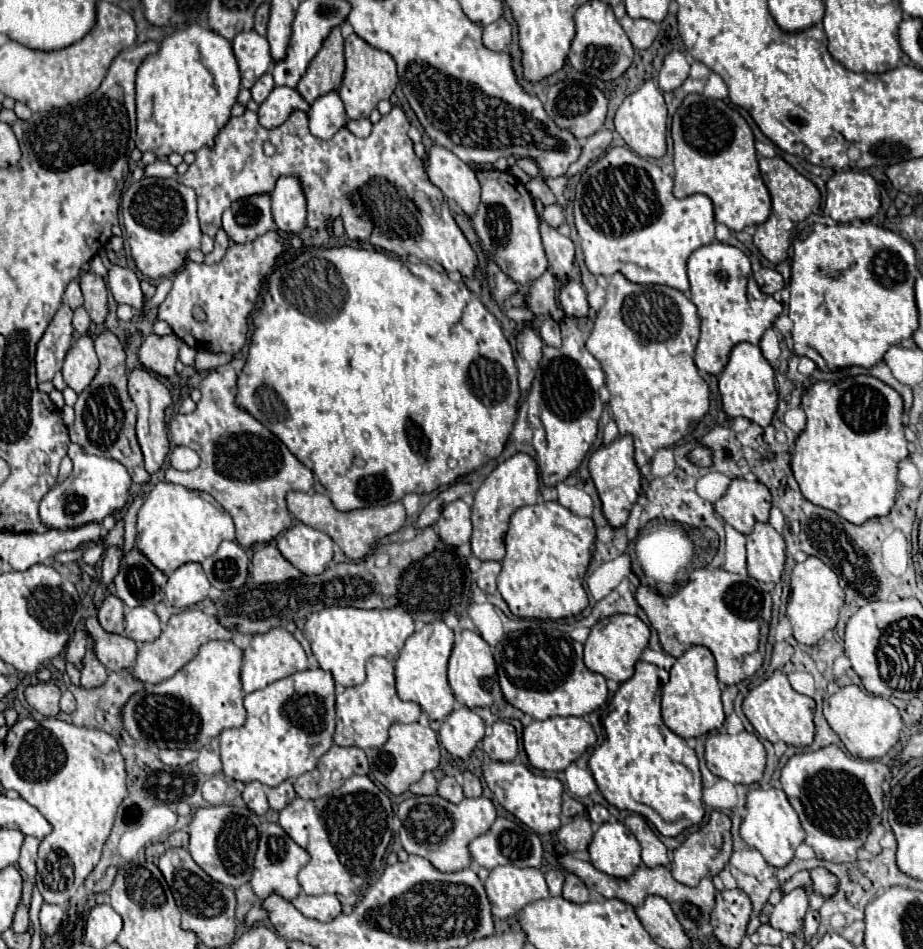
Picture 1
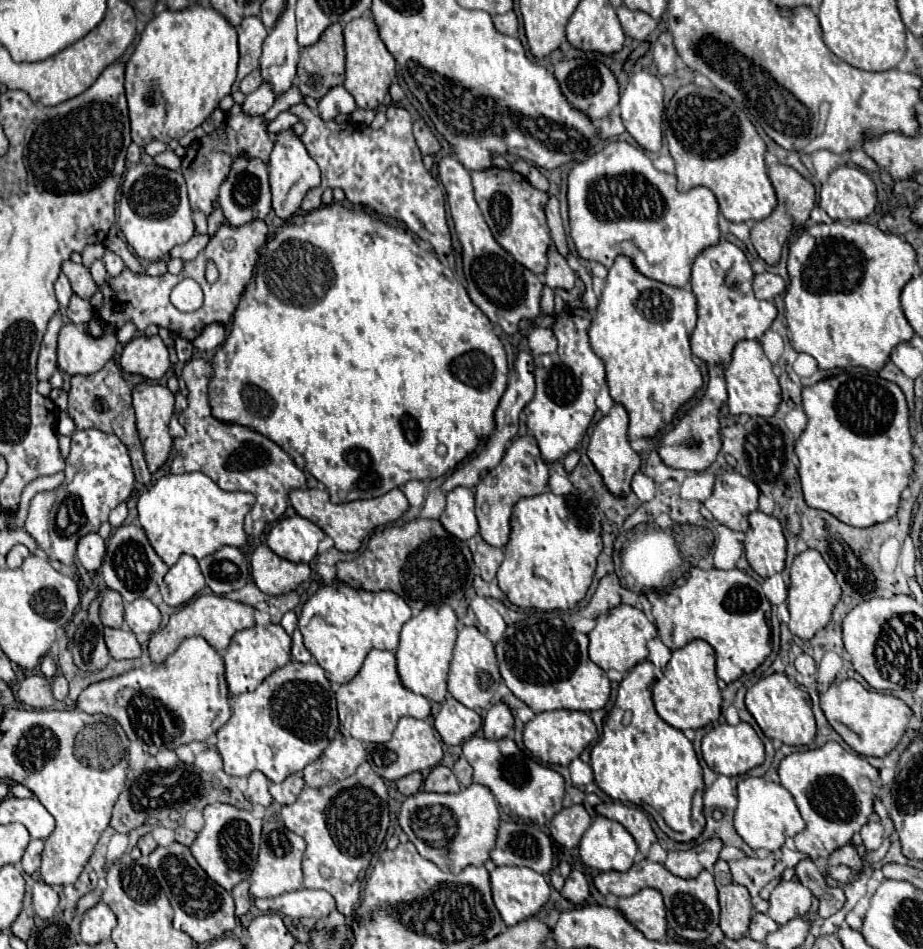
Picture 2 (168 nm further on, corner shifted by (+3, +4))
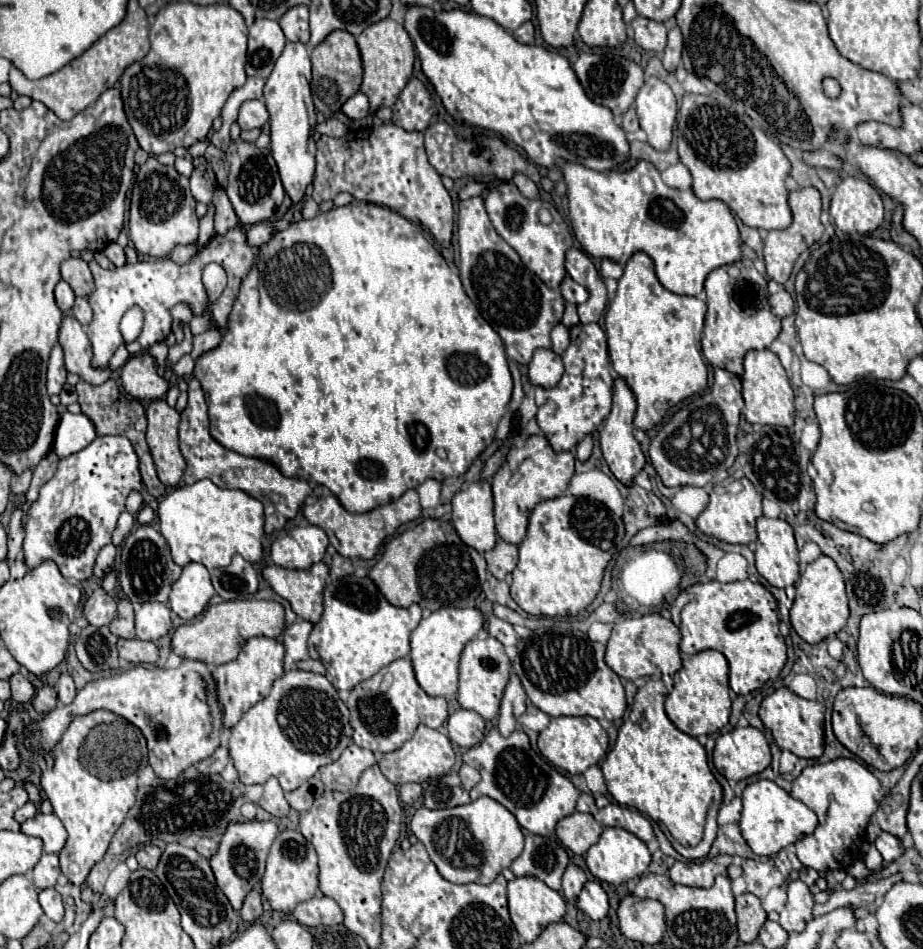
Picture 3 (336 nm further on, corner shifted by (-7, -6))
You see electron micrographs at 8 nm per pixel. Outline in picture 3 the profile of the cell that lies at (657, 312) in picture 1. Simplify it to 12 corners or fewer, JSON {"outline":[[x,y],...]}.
{"outline":[[647,254],[605,314],[635,428],[707,388],[703,300],[663,288]]}

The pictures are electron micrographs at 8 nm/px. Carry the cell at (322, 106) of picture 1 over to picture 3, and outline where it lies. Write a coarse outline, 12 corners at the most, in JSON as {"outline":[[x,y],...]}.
{"outline":[[357,92],[343,104],[353,120],[363,120],[369,114],[369,100]]}

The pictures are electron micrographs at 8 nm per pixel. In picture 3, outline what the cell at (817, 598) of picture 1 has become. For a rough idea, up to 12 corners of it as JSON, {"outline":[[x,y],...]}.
{"outline":[[829,556],[807,564],[791,626],[817,644],[845,626],[843,574]]}

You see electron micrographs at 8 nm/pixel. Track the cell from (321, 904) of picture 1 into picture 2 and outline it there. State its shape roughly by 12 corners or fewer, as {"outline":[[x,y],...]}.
{"outline":[[301,888],[255,900],[261,912],[297,920],[327,918],[335,898],[323,890]]}

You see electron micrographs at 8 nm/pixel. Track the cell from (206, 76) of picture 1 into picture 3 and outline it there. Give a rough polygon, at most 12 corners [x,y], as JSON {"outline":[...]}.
{"outline":[[171,2],[121,76],[147,154],[205,138],[245,84],[247,26]]}

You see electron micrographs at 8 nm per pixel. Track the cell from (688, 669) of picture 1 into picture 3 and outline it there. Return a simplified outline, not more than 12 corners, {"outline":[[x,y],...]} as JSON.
{"outline":[[683,656],[665,712],[695,738],[727,726],[725,656]]}

